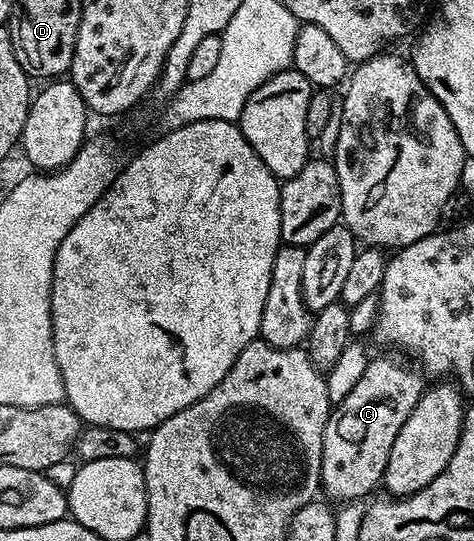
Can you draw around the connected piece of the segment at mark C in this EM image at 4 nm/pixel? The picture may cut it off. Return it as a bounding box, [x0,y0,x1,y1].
[319,356,425,502]

